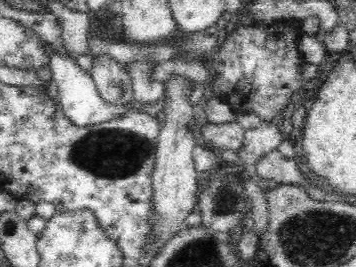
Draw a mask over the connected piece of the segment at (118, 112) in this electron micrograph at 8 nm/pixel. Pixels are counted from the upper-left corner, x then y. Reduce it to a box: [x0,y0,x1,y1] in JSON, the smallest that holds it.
[45,43,164,127]

